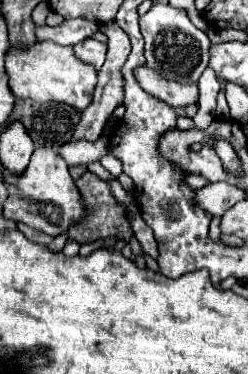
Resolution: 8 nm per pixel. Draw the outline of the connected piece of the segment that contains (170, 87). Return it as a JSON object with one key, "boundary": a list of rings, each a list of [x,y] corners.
{"boundary":[[[146,66],[136,70],[136,78],[148,94],[164,100],[166,104],[170,104],[174,108],[182,108],[182,106],[188,106],[188,104],[198,104],[198,84],[172,82],[172,80],[164,78],[162,74],[156,74],[154,70],[148,70]]]}

